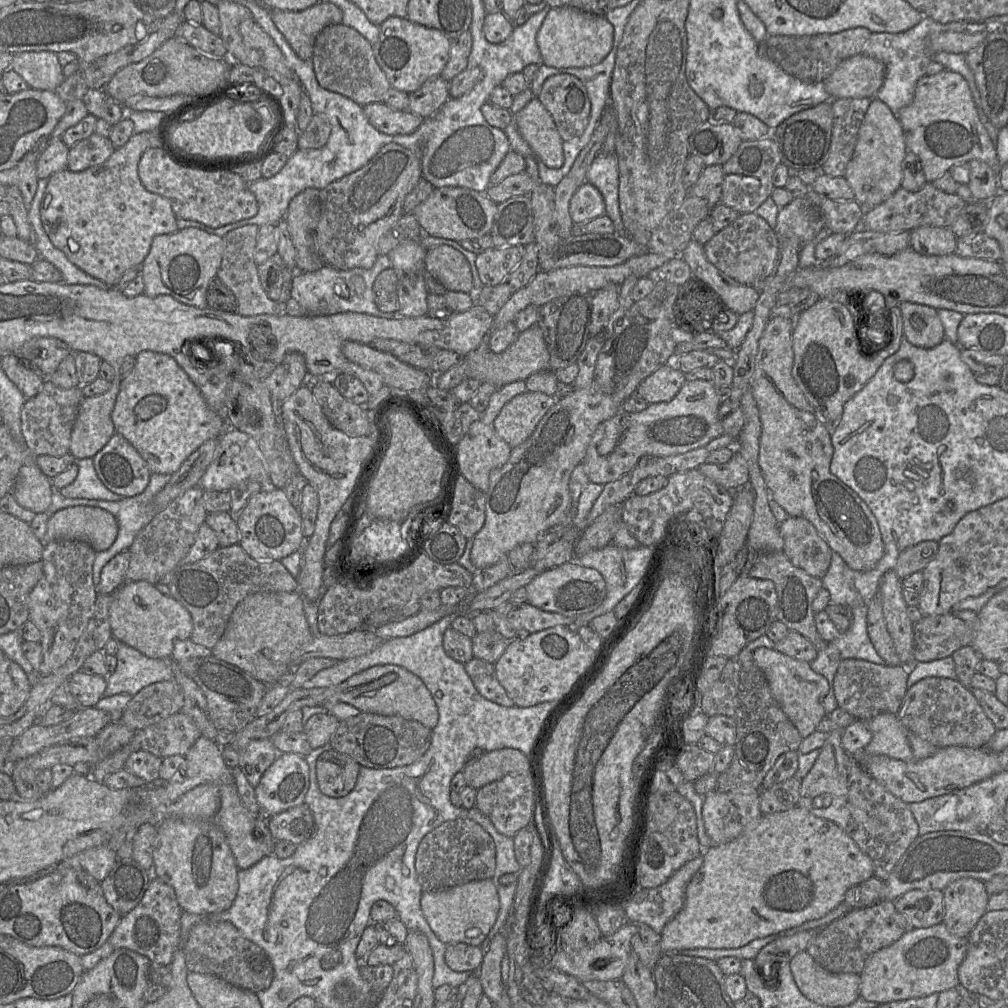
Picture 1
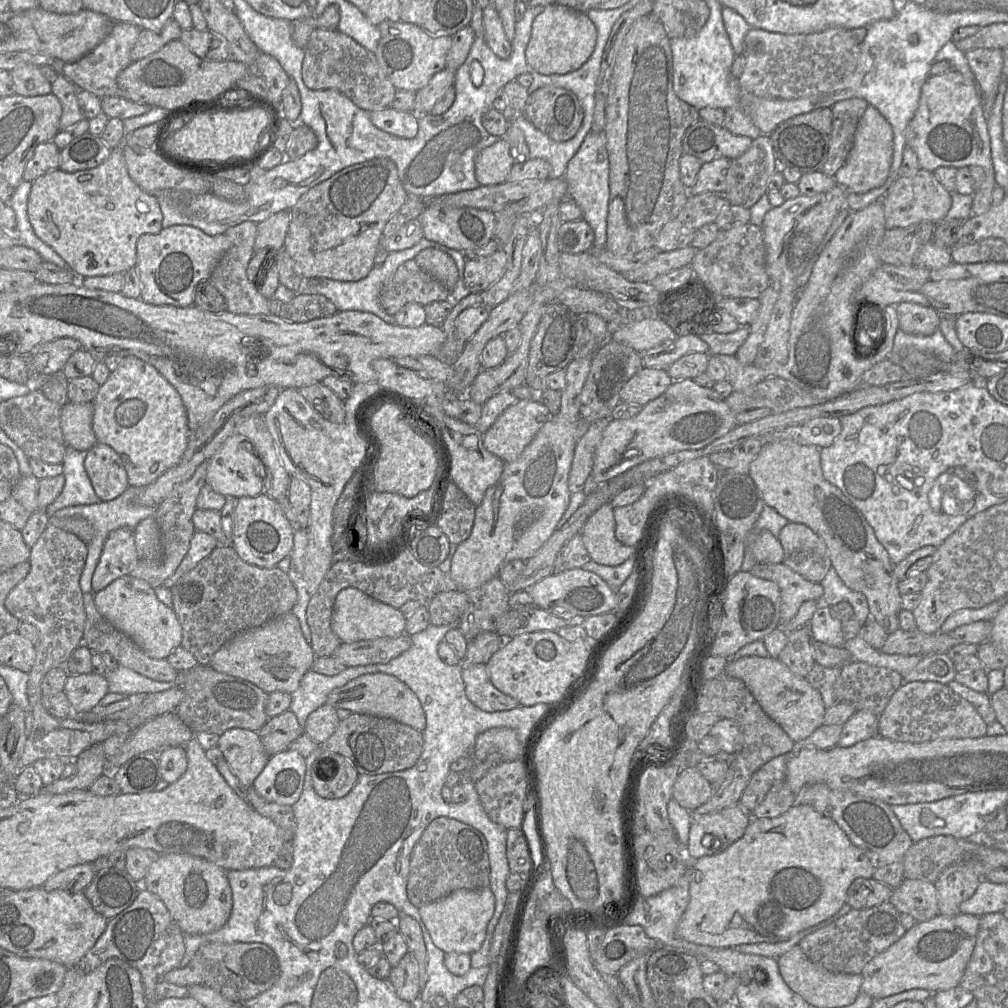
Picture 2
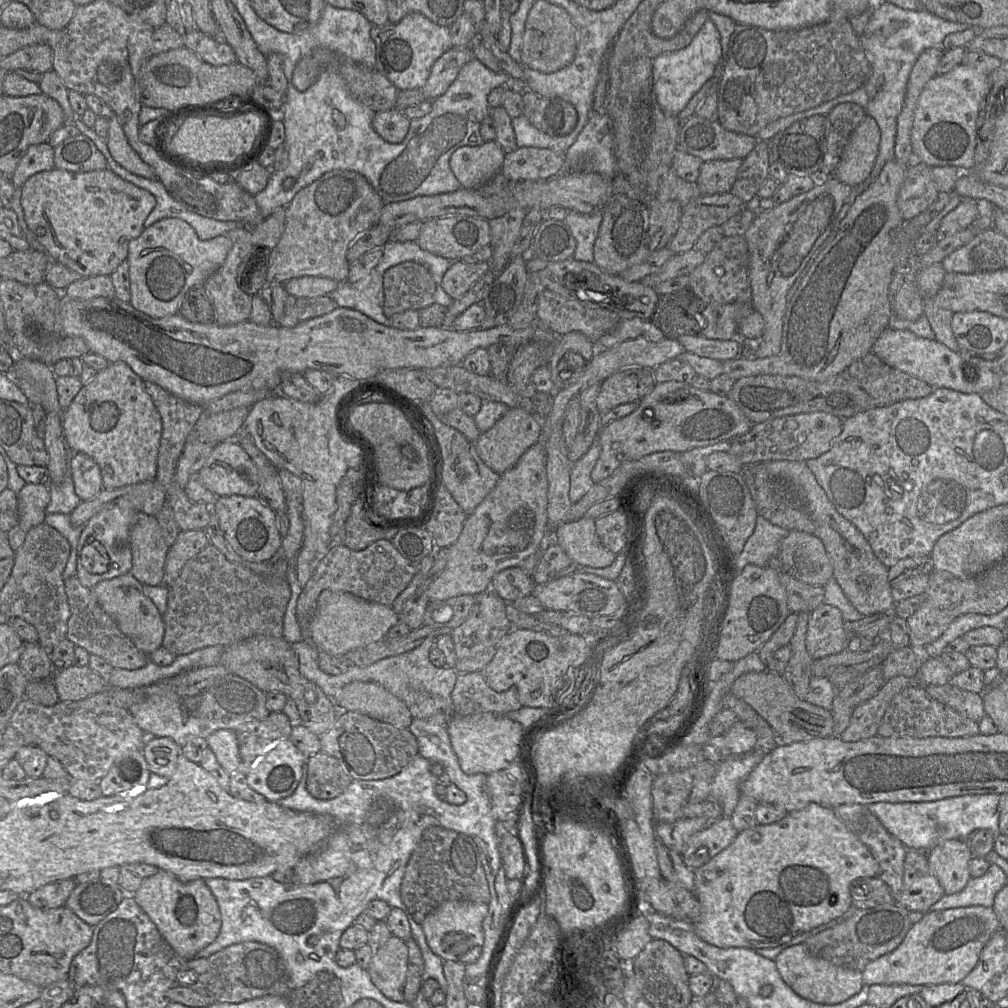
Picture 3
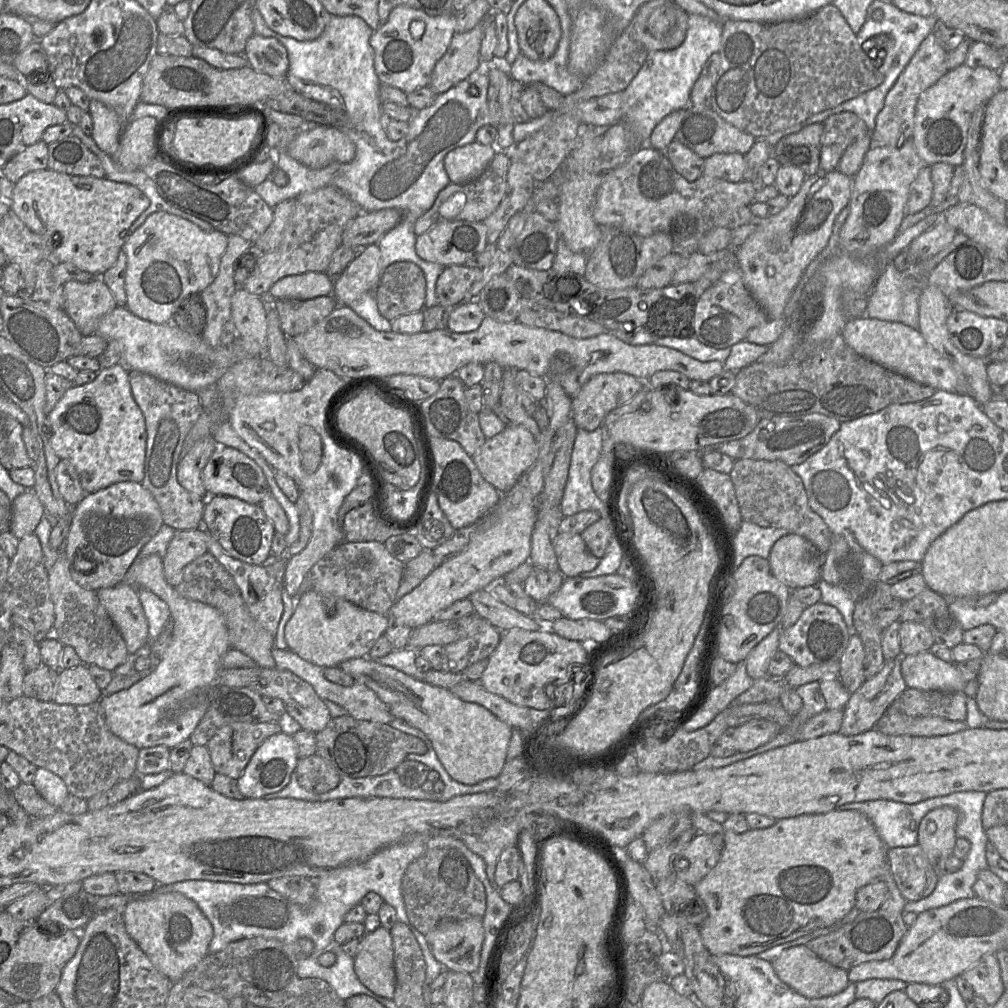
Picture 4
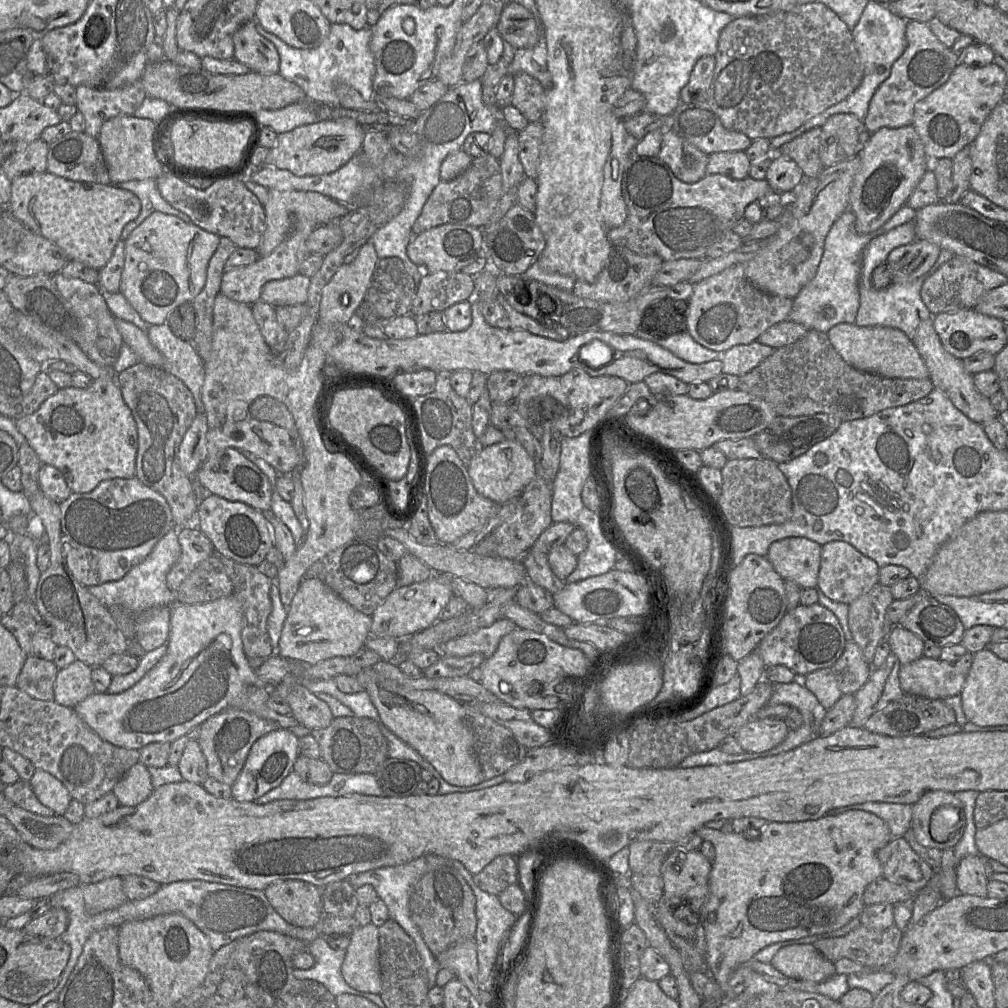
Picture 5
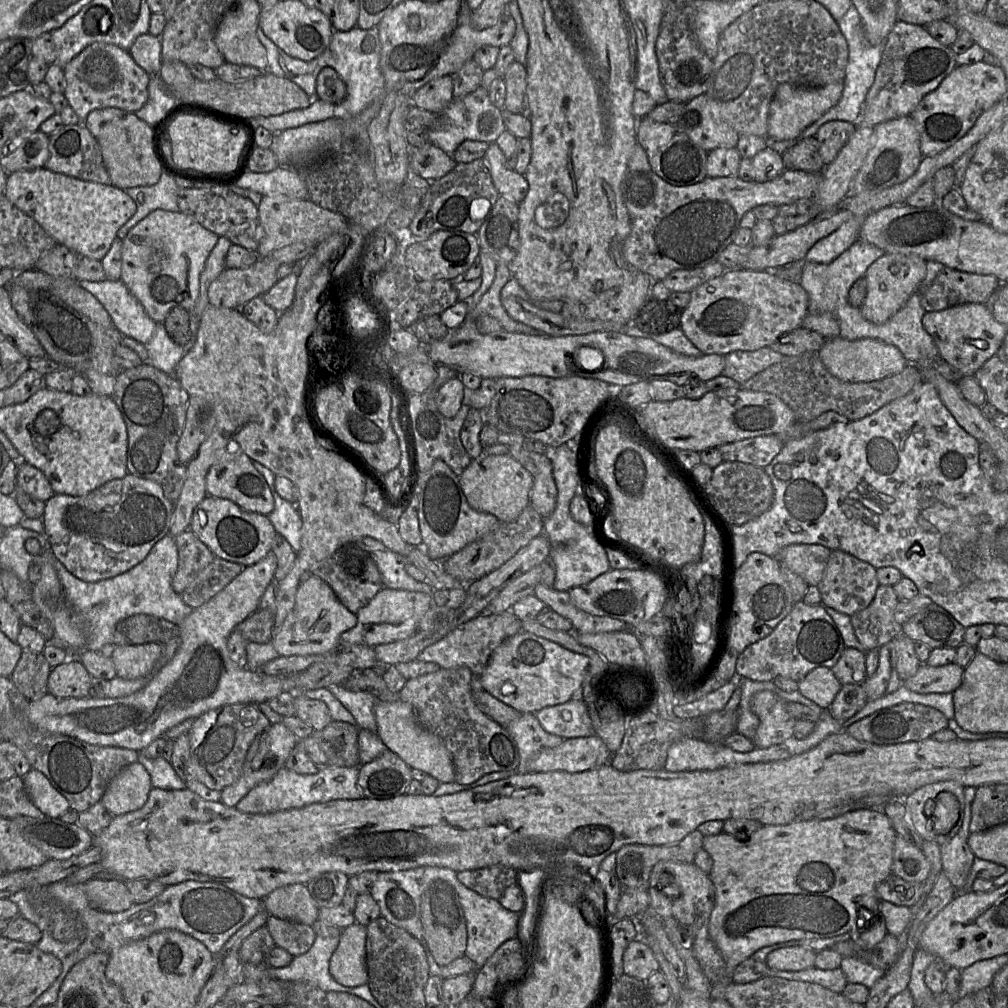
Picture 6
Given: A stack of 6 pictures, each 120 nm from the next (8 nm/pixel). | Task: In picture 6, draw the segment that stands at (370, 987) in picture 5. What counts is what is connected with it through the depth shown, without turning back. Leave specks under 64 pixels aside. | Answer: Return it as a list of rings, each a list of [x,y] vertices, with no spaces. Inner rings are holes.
[[[359,923],[342,930],[339,946],[329,964],[329,972],[339,984],[357,987],[368,983],[366,937],[366,926]]]

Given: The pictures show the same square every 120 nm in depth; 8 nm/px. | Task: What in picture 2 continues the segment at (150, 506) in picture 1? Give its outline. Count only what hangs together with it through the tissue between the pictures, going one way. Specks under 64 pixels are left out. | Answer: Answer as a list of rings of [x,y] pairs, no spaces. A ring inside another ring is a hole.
[[[129,486],[120,496],[113,500],[101,501],[96,504],[87,504],[87,505],[77,505],[77,506],[68,506],[62,509],[59,509],[54,512],[50,517],[54,518],[68,518],[68,517],[81,517],[87,520],[94,529],[93,537],[87,544],[87,556],[85,560],[85,565],[83,567],[79,584],[83,593],[94,593],[91,586],[91,580],[93,573],[99,562],[104,542],[108,534],[115,529],[121,527],[128,527],[134,529],[136,525],[143,519],[154,516],[156,507],[144,506],[128,501],[130,498],[136,495],[137,487]]]

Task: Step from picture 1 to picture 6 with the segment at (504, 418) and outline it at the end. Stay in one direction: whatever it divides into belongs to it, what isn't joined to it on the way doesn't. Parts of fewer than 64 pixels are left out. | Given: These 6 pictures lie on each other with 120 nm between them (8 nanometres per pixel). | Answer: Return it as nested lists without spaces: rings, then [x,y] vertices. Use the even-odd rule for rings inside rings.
[[[481,454],[459,476],[468,504],[478,512],[494,515],[500,522],[516,520],[530,505],[534,477],[511,455]]]

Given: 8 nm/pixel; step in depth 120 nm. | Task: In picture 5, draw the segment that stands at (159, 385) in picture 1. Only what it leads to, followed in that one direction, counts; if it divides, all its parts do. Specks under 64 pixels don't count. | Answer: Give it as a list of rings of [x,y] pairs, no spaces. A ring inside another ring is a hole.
[[[103,374],[86,388],[59,389],[37,411],[15,420],[41,463],[61,471],[73,493],[88,493],[104,480],[135,475],[137,428],[115,374]]]

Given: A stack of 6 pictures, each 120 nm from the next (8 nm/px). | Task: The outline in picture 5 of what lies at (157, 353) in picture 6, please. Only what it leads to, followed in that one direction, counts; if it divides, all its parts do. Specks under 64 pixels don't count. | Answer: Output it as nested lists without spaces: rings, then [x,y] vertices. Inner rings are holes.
[[[166,322],[150,325],[146,331],[152,345],[163,355],[164,364],[161,368],[184,383],[193,395],[197,413],[204,414],[201,400],[204,381],[203,360],[192,342],[176,337]]]

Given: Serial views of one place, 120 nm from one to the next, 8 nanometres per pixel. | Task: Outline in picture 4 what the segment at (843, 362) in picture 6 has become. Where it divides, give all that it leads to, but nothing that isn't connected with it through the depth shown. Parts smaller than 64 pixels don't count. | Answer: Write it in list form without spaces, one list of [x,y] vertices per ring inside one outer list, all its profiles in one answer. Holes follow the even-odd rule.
[[[859,317],[848,320],[841,336],[857,354],[899,375],[935,390],[969,395],[969,384],[960,368],[934,350],[918,329],[913,329],[901,322]]]

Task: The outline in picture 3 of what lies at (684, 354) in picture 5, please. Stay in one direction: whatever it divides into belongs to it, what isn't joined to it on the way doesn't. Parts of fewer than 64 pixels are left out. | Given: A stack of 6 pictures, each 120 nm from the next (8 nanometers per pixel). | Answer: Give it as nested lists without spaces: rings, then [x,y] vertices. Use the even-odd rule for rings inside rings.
[[[697,335],[680,336],[677,340],[688,352],[720,361],[741,356],[743,347],[743,339],[740,337],[732,340],[719,340]]]

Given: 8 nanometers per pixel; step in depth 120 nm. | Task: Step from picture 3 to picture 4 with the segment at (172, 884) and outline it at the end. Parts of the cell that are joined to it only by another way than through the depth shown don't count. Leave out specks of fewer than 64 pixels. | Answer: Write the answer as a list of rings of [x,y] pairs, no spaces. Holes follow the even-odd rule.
[[[176,892],[151,893],[131,899],[123,911],[123,919],[129,936],[172,983],[178,982],[208,954],[213,938],[213,927],[197,904]]]

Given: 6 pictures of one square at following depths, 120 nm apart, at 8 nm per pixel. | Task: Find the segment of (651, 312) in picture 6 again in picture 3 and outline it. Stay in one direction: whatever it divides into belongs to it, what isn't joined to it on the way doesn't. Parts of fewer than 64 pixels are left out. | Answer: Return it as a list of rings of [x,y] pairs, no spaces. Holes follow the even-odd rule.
[[[690,287],[659,295],[650,321],[663,332],[665,339],[702,335],[702,313],[707,305]]]

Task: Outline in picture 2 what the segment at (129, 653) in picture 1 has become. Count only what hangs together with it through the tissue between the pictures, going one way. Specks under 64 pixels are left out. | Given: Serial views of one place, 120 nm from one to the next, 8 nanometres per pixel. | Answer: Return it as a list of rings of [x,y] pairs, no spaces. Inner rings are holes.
[[[117,665],[105,675],[108,682],[108,692],[121,693],[129,696],[137,693],[153,693],[172,688],[175,683],[162,682],[146,677],[138,672]]]

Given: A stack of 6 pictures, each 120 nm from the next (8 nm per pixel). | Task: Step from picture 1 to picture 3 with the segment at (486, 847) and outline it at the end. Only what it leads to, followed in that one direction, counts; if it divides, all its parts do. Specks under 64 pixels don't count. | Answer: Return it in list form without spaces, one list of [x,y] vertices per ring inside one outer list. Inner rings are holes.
[[[440,826],[427,828],[406,865],[401,883],[401,899],[420,925],[430,912],[448,900],[489,903],[488,881],[480,860],[480,850],[474,840]]]

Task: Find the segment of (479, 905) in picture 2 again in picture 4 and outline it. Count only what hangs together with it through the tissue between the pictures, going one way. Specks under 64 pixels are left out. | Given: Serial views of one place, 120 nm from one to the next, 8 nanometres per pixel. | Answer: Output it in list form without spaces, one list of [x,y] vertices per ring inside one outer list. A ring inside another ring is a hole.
[[[483,917],[445,920],[425,935],[435,959],[444,966],[444,970],[473,973],[480,961],[480,952],[484,940]]]

